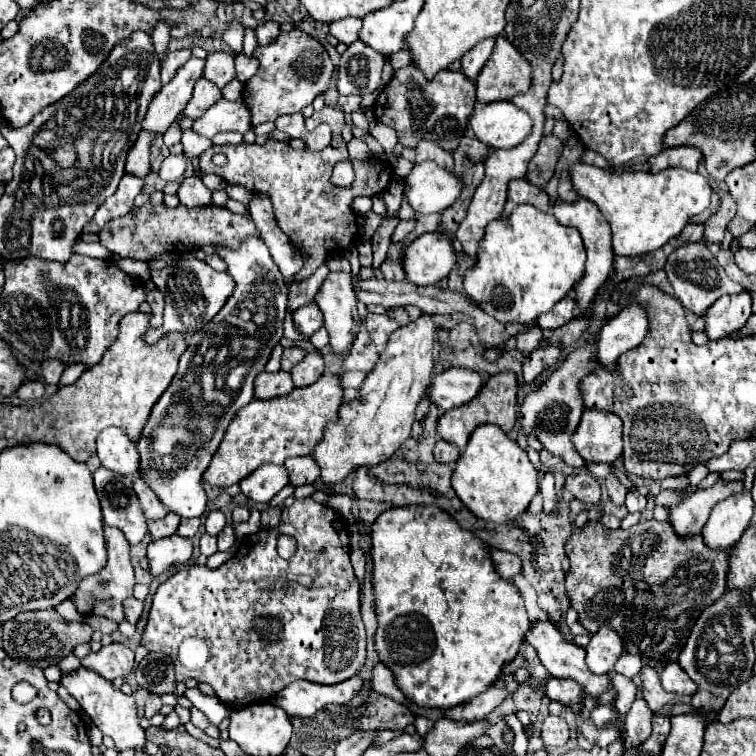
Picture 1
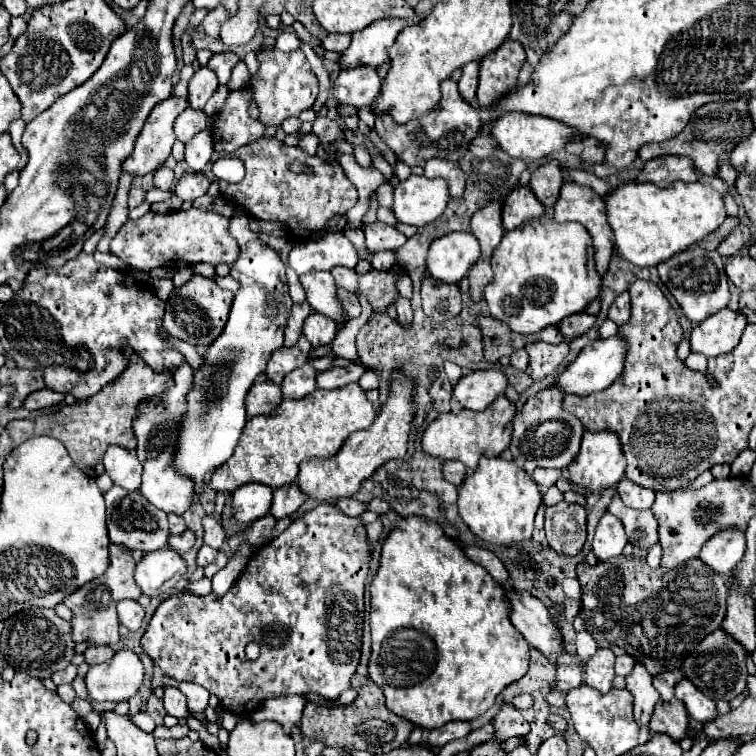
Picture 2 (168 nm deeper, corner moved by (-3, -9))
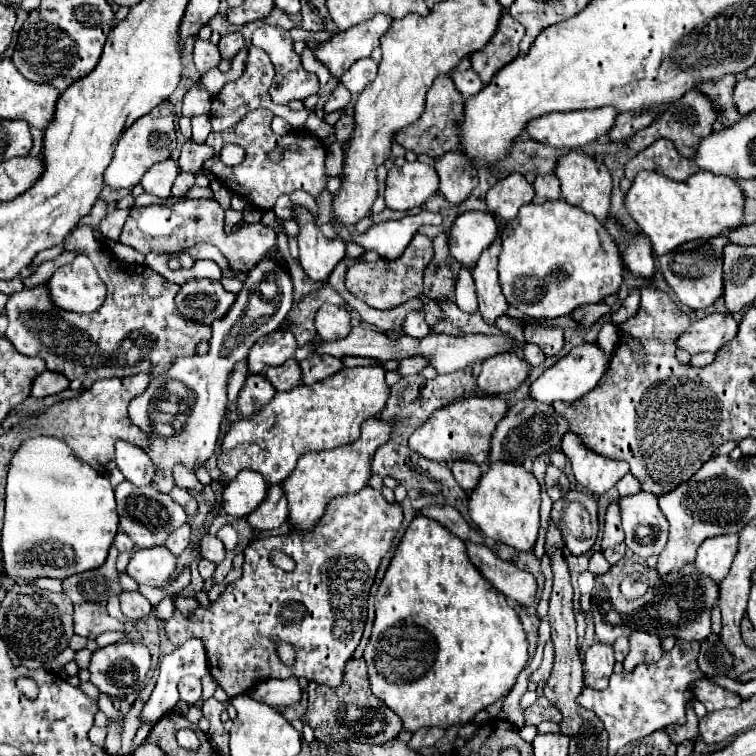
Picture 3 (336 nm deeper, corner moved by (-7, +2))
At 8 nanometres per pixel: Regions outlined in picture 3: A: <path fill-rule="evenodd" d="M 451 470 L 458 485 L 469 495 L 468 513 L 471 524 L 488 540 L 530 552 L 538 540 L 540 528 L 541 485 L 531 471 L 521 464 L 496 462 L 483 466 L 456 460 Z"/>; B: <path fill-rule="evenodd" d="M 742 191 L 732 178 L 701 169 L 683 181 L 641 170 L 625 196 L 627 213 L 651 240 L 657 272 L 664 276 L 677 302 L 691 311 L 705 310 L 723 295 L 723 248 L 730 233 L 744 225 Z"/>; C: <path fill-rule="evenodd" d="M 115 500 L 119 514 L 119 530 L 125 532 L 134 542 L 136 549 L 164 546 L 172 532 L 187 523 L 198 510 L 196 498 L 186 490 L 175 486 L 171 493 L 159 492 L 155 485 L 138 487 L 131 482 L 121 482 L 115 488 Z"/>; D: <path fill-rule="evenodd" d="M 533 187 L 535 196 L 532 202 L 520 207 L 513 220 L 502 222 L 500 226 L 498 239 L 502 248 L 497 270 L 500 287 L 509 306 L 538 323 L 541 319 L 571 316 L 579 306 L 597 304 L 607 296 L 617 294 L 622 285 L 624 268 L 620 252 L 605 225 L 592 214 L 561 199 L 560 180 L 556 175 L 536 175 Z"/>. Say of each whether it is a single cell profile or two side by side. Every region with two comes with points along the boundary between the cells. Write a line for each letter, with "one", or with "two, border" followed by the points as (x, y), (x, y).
A: two, border (486, 466), (478, 480), (470, 494)
B: two, border (728, 237), (715, 235), (710, 238), (692, 239), (656, 258)
C: two, border (168, 495), (180, 505), (189, 516)
D: two, border (560, 199), (544, 201), (542, 203), (531, 202)

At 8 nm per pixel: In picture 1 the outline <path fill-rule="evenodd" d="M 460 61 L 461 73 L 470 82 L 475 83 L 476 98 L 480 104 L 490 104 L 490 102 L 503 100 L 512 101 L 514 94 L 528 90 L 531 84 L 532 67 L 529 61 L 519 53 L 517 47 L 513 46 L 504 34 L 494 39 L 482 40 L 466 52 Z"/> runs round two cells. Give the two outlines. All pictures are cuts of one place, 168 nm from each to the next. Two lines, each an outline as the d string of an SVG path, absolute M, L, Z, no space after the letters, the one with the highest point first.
M506 35L494 38L491 56L476 80L476 98L480 104L512 101L514 94L526 91L531 84L532 67L509 42Z
M491 38L482 40L482 42L476 44L475 47L466 52L460 59L462 67L460 71L470 82L476 83L481 69L491 56L494 43L495 40Z

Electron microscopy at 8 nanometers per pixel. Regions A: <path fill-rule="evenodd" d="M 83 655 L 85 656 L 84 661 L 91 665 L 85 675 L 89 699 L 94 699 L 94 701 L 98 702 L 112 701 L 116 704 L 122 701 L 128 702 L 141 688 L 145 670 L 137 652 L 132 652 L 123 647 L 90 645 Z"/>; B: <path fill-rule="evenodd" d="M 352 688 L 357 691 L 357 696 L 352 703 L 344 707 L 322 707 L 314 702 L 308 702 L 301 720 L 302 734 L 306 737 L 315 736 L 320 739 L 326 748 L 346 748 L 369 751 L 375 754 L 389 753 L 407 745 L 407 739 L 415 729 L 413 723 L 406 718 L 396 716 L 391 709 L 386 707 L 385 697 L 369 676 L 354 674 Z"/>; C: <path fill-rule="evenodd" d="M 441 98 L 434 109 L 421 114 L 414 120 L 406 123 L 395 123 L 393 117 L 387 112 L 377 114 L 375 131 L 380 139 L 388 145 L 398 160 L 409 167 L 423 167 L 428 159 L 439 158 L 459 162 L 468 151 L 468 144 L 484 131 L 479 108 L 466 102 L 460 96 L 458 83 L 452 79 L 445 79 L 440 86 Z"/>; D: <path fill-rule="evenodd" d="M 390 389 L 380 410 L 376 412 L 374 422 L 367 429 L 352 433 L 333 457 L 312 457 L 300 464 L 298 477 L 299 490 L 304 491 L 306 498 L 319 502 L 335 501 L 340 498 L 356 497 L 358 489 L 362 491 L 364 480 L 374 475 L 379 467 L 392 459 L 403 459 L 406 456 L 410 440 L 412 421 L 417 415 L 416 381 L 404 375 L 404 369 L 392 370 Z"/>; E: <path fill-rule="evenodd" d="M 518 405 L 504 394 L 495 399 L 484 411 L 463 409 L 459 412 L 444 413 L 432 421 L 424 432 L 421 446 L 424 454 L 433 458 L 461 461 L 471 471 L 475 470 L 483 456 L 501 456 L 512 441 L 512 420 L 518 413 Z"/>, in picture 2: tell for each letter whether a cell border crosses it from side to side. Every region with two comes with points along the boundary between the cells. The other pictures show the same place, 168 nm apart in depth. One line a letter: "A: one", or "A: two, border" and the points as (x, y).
A: two, border (116, 648), (109, 659), (97, 664), (90, 664)
B: one
C: one
D: one
E: one

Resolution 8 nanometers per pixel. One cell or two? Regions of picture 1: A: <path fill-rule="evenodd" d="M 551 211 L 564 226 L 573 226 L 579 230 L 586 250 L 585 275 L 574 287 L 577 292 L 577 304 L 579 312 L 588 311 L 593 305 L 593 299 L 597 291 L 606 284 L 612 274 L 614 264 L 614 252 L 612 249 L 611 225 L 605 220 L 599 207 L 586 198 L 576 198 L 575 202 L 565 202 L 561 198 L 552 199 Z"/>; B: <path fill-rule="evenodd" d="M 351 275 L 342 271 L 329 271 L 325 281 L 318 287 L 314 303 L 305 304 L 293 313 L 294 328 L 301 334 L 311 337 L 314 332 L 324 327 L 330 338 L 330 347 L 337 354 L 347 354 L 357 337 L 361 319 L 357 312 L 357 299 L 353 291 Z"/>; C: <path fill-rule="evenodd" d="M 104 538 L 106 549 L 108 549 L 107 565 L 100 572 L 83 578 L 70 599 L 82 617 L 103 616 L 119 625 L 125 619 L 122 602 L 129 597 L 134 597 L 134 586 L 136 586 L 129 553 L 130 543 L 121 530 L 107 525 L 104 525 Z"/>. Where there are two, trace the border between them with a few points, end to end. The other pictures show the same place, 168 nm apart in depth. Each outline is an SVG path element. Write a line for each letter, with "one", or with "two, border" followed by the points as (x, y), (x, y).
A: one
B: two, border (313, 303), (321, 312), (324, 326)
C: one

